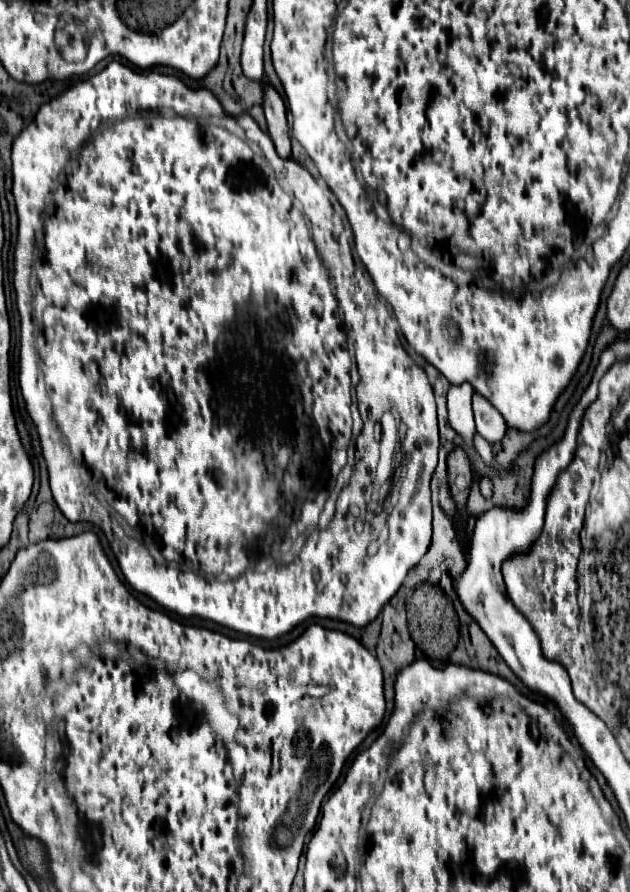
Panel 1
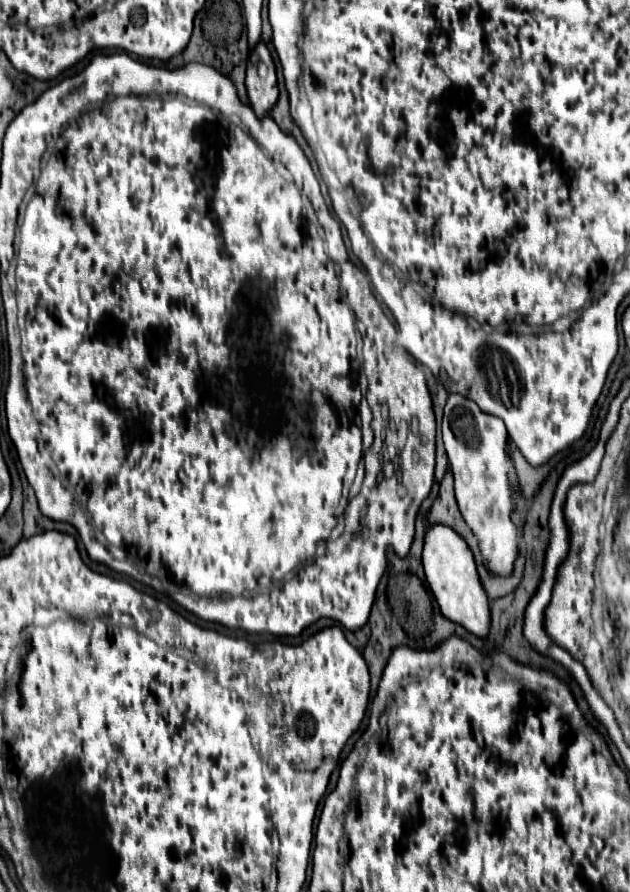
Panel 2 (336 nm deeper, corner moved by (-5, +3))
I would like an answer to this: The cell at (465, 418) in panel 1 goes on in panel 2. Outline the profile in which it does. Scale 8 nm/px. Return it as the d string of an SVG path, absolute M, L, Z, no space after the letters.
M451 393L443 417L443 441L455 477L455 495L459 511L479 539L485 565L495 575L509 575L513 571L513 561L519 547L519 527L515 527L509 519L513 507L511 491L517 481L515 469L505 455L505 423L499 417L487 415L477 409L475 401Z

